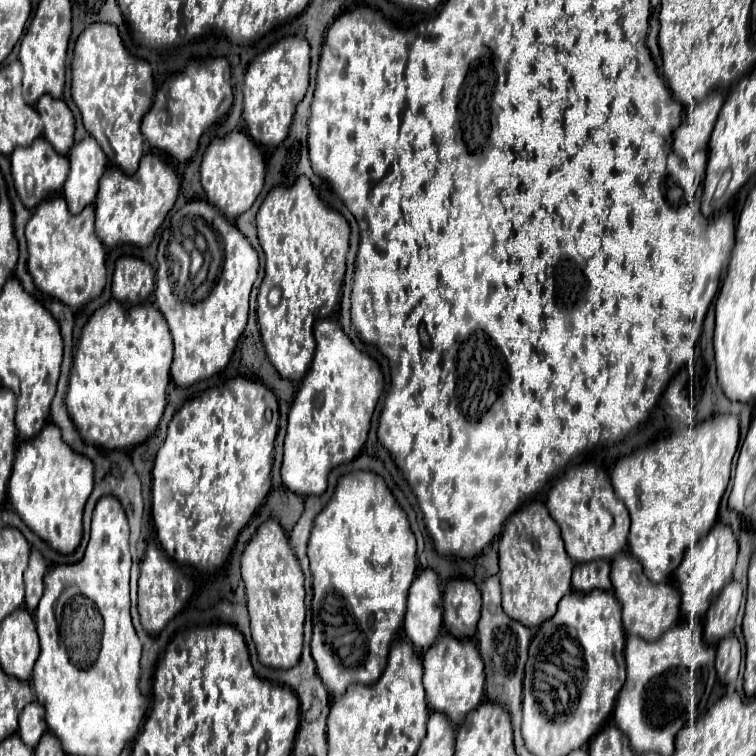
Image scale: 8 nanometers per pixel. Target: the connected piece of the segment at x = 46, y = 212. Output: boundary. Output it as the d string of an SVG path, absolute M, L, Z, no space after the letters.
M60 196L42 202L26 224L26 242L28 272L40 292L50 294L70 308L80 308L104 292L106 252L94 232L94 206L86 206L74 216Z

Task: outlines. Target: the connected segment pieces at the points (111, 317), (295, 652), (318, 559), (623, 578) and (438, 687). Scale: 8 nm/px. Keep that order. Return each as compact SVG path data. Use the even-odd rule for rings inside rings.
M110 300L92 314L74 354L64 400L84 444L104 450L128 450L142 444L156 430L166 408L172 354L168 322L150 302L124 306Z
M276 520L260 526L242 554L242 578L246 582L252 640L258 660L268 668L288 670L298 664L304 634L304 574L290 548L288 536Z
M350 472L340 478L334 496L314 520L308 538L308 558L314 590L312 656L328 694L336 698L352 684L374 684L380 678L390 646L402 628L408 588L418 572L416 538L406 512L398 506L384 480L374 472Z
M618 554L612 560L612 586L614 586L614 594L620 600L622 606L622 624L624 624L624 632L628 636L640 636L642 640L658 640L668 628L672 628L678 622L680 616L680 592L676 586L668 584L668 582L660 582L660 584L652 584L644 572L642 566L630 556L630 554Z
M442 632L432 648L422 656L424 664L424 688L430 710L444 714L454 726L484 700L484 662L472 640L456 640L448 632Z

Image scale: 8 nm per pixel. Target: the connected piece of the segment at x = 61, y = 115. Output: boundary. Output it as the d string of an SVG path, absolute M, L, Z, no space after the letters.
M44 94L36 104L38 114L44 120L44 138L60 156L68 156L74 146L74 116L64 100L56 100Z

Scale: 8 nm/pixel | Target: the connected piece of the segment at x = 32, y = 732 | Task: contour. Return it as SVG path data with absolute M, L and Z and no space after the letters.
M36 700L30 702L22 716L20 716L20 728L18 728L18 736L26 742L28 748L36 748L36 744L40 742L42 734L48 730L46 726L46 712L44 706L38 704Z

